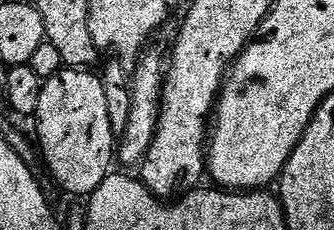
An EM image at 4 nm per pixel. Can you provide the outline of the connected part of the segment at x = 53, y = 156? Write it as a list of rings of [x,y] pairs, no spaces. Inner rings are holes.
[[[61,68],[42,84],[35,118],[35,141],[40,156],[45,156],[48,176],[62,190],[65,188],[81,199],[94,193],[115,165],[115,134],[111,115],[107,115],[105,82],[95,74],[87,69]]]

